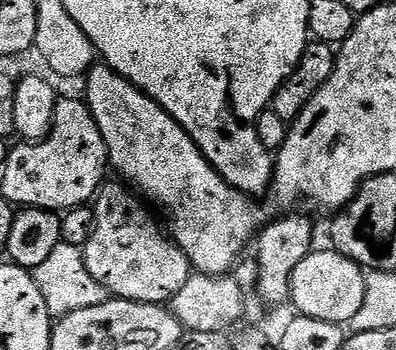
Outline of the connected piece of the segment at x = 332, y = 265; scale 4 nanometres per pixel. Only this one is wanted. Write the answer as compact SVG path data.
M332 247L320 249L309 253L307 259L295 267L291 279L291 305L301 312L298 314L302 318L344 326L352 322L353 317L359 315L359 307L363 307L366 270Z

